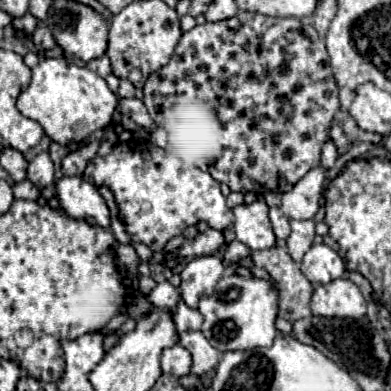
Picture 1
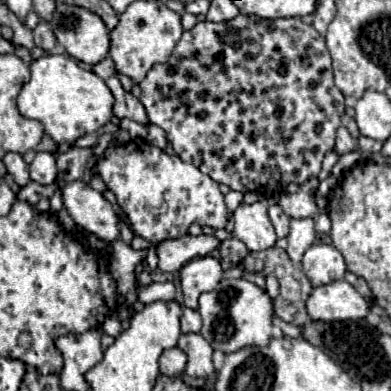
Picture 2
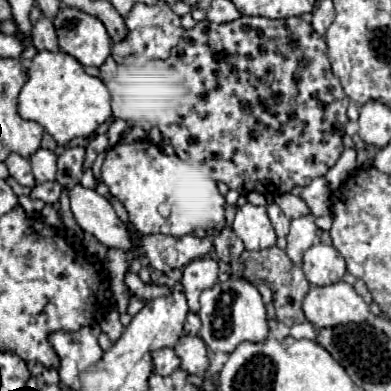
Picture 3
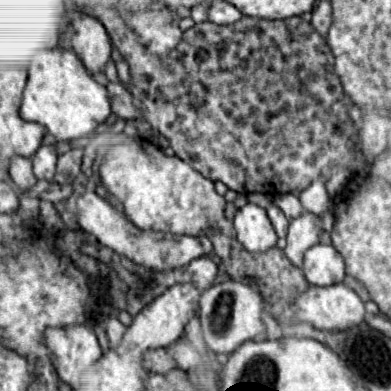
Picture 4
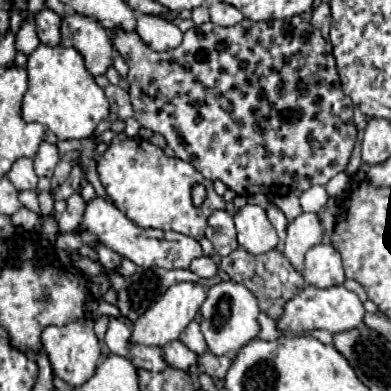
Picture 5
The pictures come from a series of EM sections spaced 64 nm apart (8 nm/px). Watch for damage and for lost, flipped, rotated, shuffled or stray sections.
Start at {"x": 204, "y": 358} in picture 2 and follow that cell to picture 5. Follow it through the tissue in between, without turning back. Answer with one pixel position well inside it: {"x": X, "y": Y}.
{"x": 177, "y": 355}

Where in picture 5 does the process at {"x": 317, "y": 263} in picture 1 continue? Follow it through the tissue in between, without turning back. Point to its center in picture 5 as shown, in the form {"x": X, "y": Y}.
{"x": 324, "y": 268}

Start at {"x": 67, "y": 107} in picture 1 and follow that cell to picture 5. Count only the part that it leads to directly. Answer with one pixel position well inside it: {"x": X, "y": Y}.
{"x": 61, "y": 95}

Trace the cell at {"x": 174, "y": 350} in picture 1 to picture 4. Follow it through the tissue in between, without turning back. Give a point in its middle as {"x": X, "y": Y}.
{"x": 158, "y": 361}

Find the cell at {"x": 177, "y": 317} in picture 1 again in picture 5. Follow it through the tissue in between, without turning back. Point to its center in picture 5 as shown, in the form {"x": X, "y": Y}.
{"x": 192, "y": 337}

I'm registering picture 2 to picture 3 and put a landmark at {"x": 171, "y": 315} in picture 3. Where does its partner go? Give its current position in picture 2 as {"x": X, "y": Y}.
{"x": 171, "y": 315}

